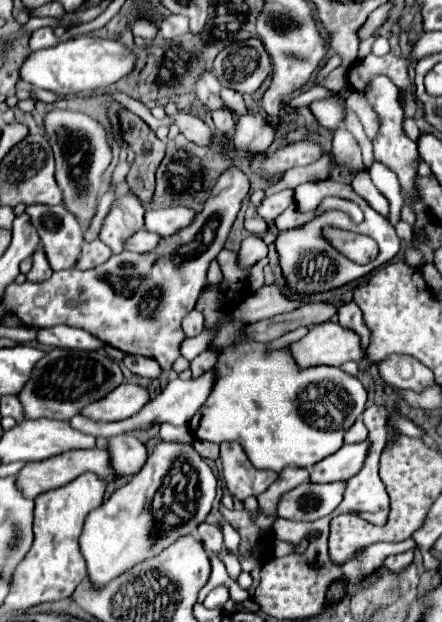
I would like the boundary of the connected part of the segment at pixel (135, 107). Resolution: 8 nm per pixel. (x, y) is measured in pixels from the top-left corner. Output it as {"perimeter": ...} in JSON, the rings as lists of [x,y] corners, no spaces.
{"perimeter":[[[116,91],[111,95],[111,97],[118,103],[121,103],[126,108],[128,108],[128,110],[140,116],[148,124],[148,126],[150,126],[151,130],[155,131],[157,128],[161,126],[170,127],[171,125],[171,120],[167,116],[164,117],[164,119],[162,120],[154,118],[154,116],[151,114],[149,109],[144,104],[142,104],[138,100],[135,100],[127,96],[124,93]]]}

